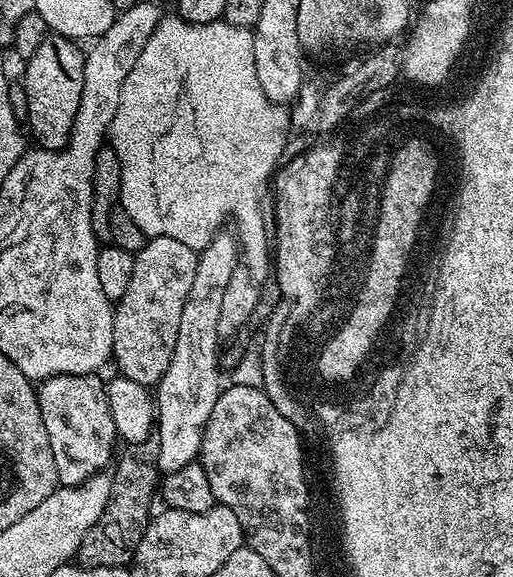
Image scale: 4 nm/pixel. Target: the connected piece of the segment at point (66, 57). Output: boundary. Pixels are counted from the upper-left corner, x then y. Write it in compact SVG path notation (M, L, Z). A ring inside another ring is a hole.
M46 35L43 43L35 47L35 55L24 62L25 113L29 116L27 133L43 149L61 149L69 144L75 111L79 111L79 95L83 91L85 53L76 40Z

